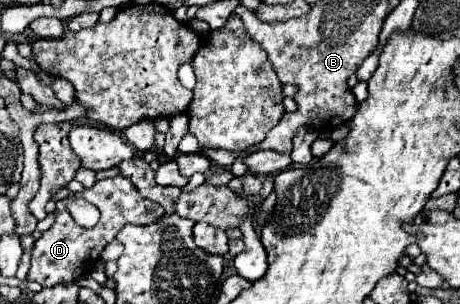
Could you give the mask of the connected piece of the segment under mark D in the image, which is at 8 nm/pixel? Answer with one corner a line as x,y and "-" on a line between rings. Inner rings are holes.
114,176
114,178
98,180
92,188
82,190
78,194
70,194
66,200
56,202
56,212
54,214
56,214
54,226
50,230
42,232
42,236
34,244
32,266
30,266
30,272
28,272
28,280
36,280
44,288
46,286
56,286
56,284
68,284
68,282
74,282
80,276
90,274
94,264
98,262
100,252
104,250
104,246
114,240
116,232
126,222
130,222
130,224
152,224
164,214
164,208
160,208
160,204
140,196
138,190
126,178
-
76,198
84,198
100,210
100,220
94,228
86,230
86,228
78,226
74,222
74,218
70,216
70,212
66,210
66,204
70,200
76,200

